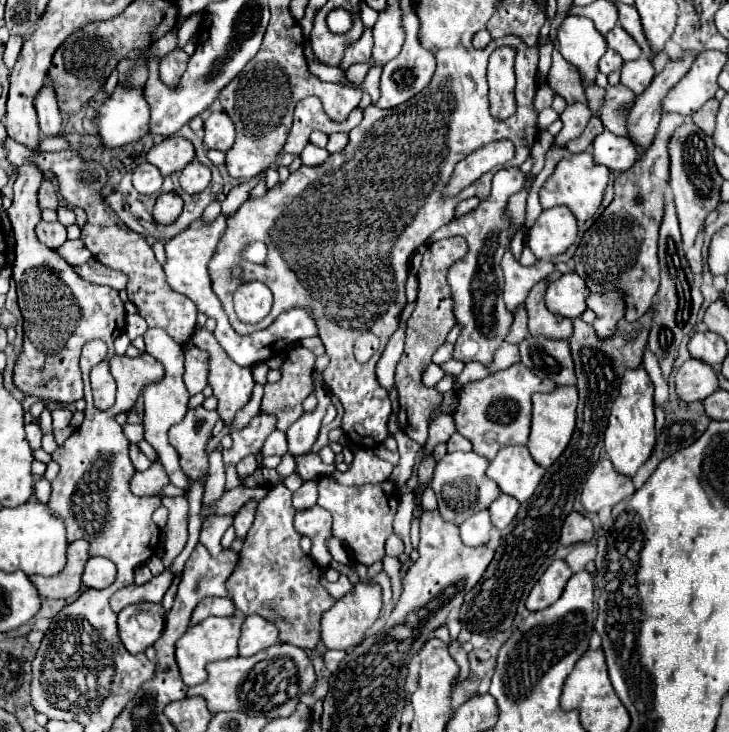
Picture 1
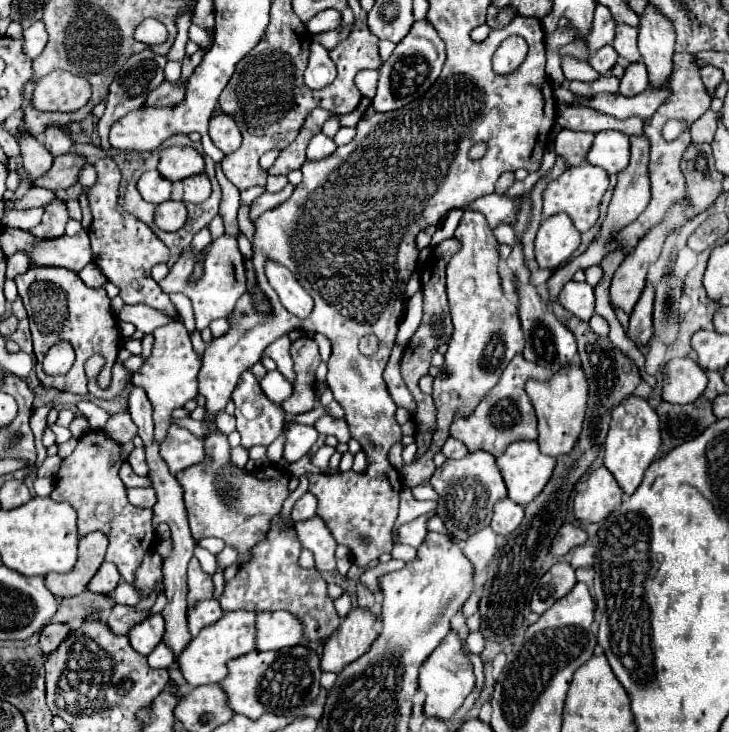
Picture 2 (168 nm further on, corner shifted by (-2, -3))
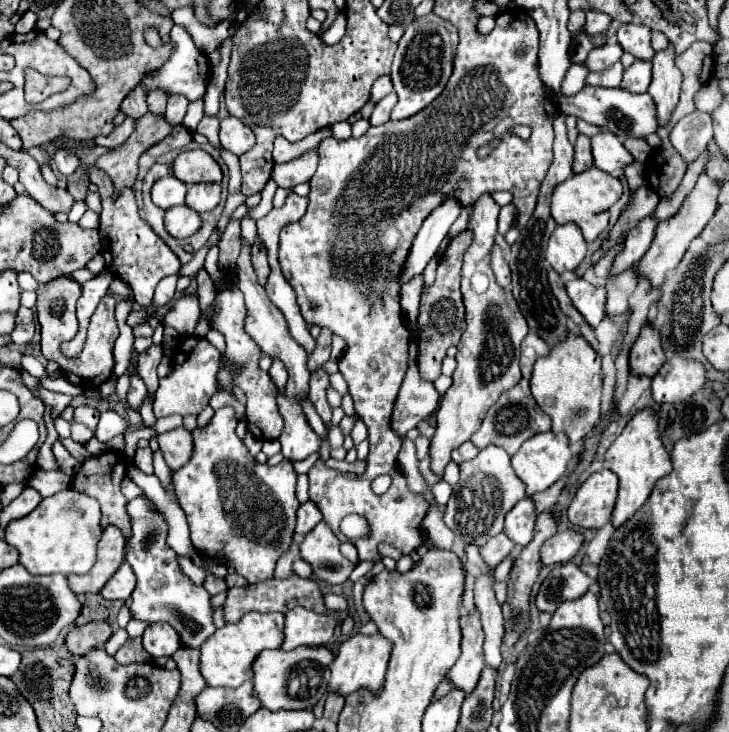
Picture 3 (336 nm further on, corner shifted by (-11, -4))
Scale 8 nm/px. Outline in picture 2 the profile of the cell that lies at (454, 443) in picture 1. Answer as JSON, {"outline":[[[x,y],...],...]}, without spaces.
{"outline":[[[450,437],[450,439],[444,443],[442,453],[444,453],[446,457],[450,457],[450,459],[460,459],[460,457],[464,457],[464,455],[468,453],[468,449],[466,449],[466,445],[464,445],[462,441]]]}

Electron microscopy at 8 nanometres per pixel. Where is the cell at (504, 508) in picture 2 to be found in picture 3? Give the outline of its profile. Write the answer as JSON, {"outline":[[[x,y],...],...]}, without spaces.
{"outline":[[[523,498],[521,502],[517,502],[517,506],[513,510],[507,512],[507,516],[505,516],[505,534],[517,546],[527,546],[527,542],[531,542],[531,538],[533,538],[535,520],[537,520],[537,512],[535,512],[533,500]]]}

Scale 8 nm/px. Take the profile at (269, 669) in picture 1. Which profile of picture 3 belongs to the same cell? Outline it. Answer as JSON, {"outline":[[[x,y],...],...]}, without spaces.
{"outline":[[[325,646],[297,648],[291,652],[263,650],[253,662],[253,696],[261,700],[261,706],[277,710],[309,710],[329,690],[329,664],[333,654]]]}

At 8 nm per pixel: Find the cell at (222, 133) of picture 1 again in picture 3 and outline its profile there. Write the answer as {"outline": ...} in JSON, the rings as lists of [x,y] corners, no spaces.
{"outline":[[[227,116],[225,120],[221,120],[221,130],[219,130],[219,138],[221,138],[221,146],[229,152],[233,152],[235,156],[245,154],[253,144],[255,144],[255,134],[249,126],[245,126],[239,118],[235,116]]]}

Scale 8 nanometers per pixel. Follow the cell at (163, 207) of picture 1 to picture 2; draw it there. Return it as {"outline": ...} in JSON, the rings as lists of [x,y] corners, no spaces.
{"outline":[[[164,201],[156,207],[156,225],[162,231],[174,233],[184,227],[186,215],[188,215],[188,211],[182,201]]]}

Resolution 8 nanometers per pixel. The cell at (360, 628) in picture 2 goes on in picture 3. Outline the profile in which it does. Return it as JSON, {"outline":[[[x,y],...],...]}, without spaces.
{"outline":[[[353,634],[347,640],[339,644],[339,652],[335,660],[331,662],[331,680],[329,686],[339,692],[341,696],[349,696],[351,692],[359,688],[371,688],[373,692],[379,692],[383,686],[383,674],[387,670],[387,660],[391,654],[391,642],[383,638],[381,634],[365,636],[365,634]]]}

